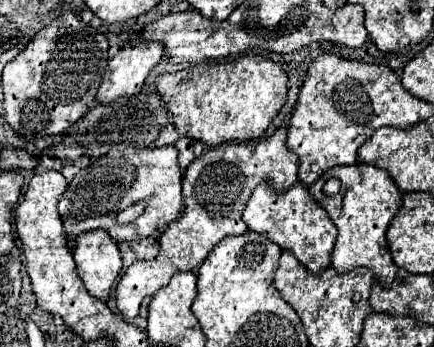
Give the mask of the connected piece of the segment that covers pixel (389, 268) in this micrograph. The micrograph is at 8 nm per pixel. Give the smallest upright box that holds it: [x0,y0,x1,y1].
[309,162,403,284]

